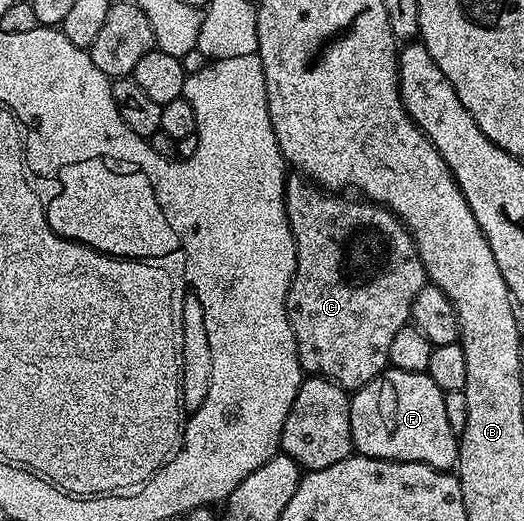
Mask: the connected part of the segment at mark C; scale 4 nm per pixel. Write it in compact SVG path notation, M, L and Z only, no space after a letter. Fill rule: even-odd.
M290 176L286 179L286 215L296 244L296 272L288 288L286 311L296 340L298 359L307 375L327 378L329 382L335 382L347 392L360 389L364 384L368 384L373 378L378 377L383 370L387 369L390 360L388 348L392 345L392 339L396 337L396 332L400 332L400 328L404 328L410 322L412 300L416 300L416 294L420 292L420 288L428 285L426 269L418 255L414 238L406 230L406 225L392 211L384 206L379 206L377 202L350 197L354 196L343 196L338 192L327 192L322 187L314 185L305 176Z

